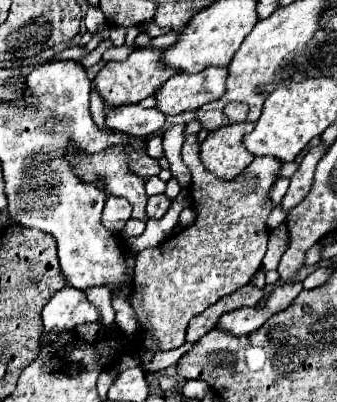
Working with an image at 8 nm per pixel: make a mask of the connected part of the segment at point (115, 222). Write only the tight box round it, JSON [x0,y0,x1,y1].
[101,196,131,234]

